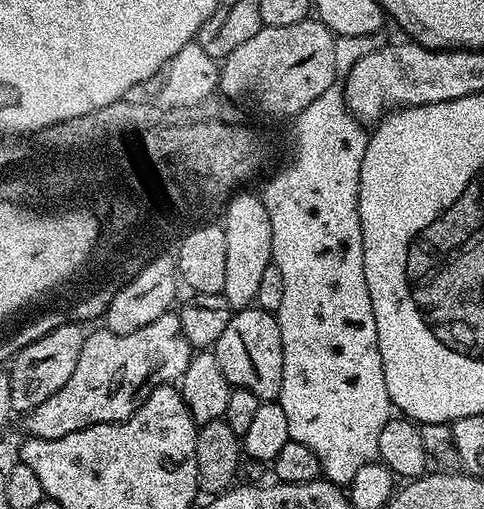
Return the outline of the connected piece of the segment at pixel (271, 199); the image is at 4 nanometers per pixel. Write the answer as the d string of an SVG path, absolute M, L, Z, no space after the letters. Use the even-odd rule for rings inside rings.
M333 86L326 90L306 110L295 117L292 128L292 157L285 168L280 168L264 184L262 199L270 214L270 230L272 231L272 263L282 270L282 306L274 314L280 333L282 334L282 390L278 403L286 410L286 426L290 426L288 439L302 442L302 446L314 450L320 463L323 479L331 480L341 486L351 485L354 474L362 470L362 466L373 463L378 457L378 434L382 434L382 426L393 419L392 399L386 390L386 374L382 370L382 354L378 350L378 330L374 326L374 310L370 306L370 290L366 290L366 270L362 262L362 226L360 225L360 171L362 158L366 154L369 133L365 125L357 120L348 110L343 91Z

